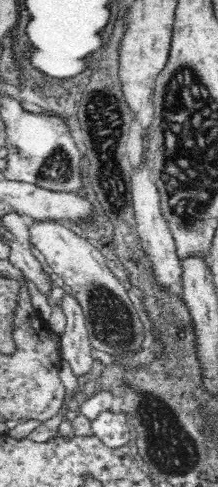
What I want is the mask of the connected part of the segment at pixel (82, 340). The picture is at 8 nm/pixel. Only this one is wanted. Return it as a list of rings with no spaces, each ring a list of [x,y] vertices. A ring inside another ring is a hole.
[[[69,290],[62,300],[67,324],[59,341],[61,356],[68,361],[72,373],[82,384],[92,369],[92,361],[96,358],[97,352],[89,340],[86,318],[80,304]]]

